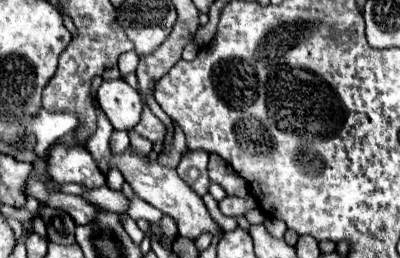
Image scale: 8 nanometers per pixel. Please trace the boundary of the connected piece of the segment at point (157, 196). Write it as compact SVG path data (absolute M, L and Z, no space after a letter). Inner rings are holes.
M128 146L122 154L112 154L108 166L110 168L116 166L122 172L124 180L130 184L130 188L136 192L138 198L142 198L144 202L148 202L154 208L162 210L164 214L172 216L176 220L176 224L178 224L178 234L180 236L194 240L204 230L210 232L210 234L218 232L218 224L210 218L202 198L176 174L174 168L166 168L158 160L150 160L150 156L140 156L138 152L134 152L132 146Z

